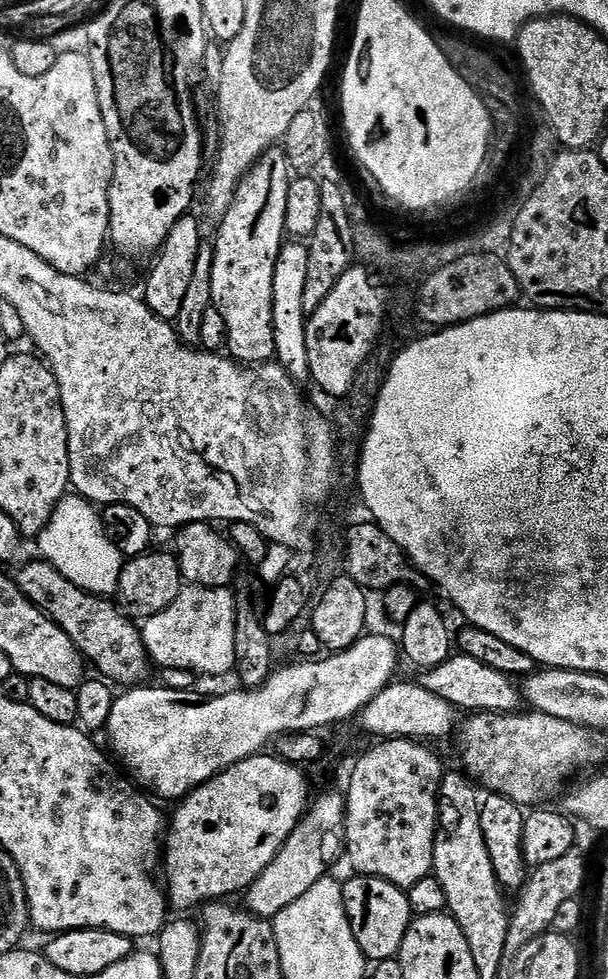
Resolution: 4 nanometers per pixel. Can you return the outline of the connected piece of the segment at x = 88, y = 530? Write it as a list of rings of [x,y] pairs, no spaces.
[[[66,494],[57,502],[50,522],[40,532],[38,543],[39,555],[52,564],[62,578],[94,596],[116,596],[126,557],[120,553],[118,546],[114,546],[114,542],[110,542],[110,538],[106,538],[104,521],[97,505],[79,494]]]

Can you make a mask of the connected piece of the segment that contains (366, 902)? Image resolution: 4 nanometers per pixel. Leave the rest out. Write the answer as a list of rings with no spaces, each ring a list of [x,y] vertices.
[[[356,874],[351,878],[353,880],[345,879],[342,884],[344,913],[348,915],[348,921],[354,930],[354,938],[362,950],[365,961],[397,959],[400,955],[402,938],[406,938],[406,930],[414,919],[407,891],[377,876]]]

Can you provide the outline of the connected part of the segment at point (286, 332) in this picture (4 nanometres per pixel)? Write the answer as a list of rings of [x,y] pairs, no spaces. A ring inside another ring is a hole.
[[[285,242],[280,247],[278,262],[274,266],[274,302],[272,325],[274,326],[275,363],[295,382],[311,381],[310,357],[306,355],[306,314],[302,310],[302,294],[306,291],[306,273],[310,270],[310,254],[307,243]]]

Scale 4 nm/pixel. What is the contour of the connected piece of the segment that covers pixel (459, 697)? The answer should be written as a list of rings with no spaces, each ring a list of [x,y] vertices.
[[[453,654],[442,666],[434,666],[421,671],[418,682],[430,694],[438,694],[438,698],[446,698],[452,707],[464,714],[490,712],[493,714],[516,714],[522,708],[522,692],[517,681],[511,676],[485,666],[474,658],[463,654]]]

